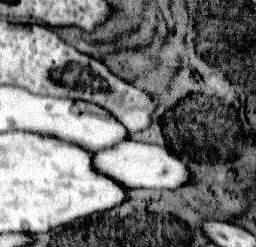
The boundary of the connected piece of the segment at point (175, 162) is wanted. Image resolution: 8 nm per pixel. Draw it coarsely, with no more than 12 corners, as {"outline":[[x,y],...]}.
{"outline":[[126,140],[96,152],[126,188],[174,190],[196,180],[168,148]]}

